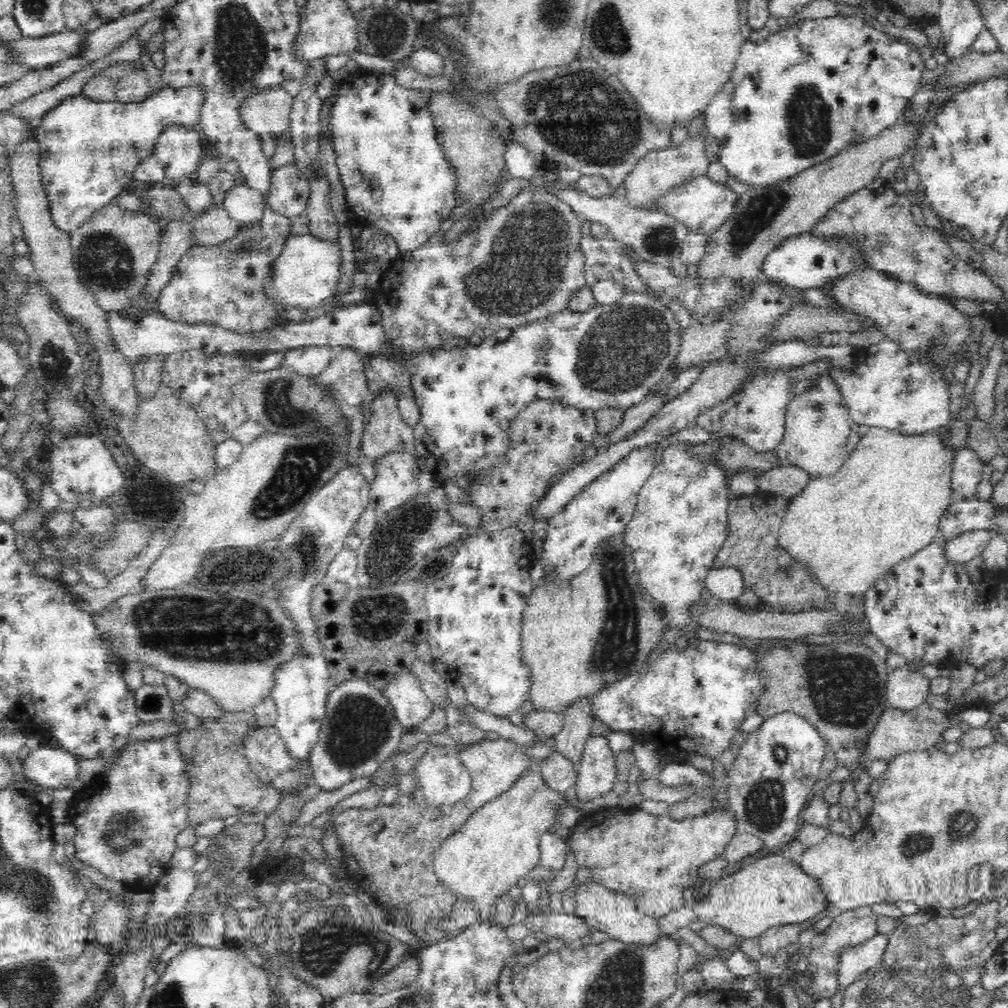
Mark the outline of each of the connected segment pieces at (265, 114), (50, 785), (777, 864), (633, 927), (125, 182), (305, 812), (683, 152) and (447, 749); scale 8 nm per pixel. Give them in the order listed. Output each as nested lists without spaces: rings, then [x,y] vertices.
[[[281,84],[255,89],[238,104],[242,122],[257,135],[273,132],[281,135],[291,128],[291,114],[295,96],[291,96]]]
[[[40,741],[23,762],[23,776],[37,789],[48,794],[54,789],[69,788],[78,776],[79,758],[57,745]]]
[[[768,854],[755,863],[742,867],[733,875],[724,875],[707,892],[706,902],[702,900],[694,903],[697,918],[703,922],[712,924],[721,924],[732,933],[743,939],[758,937],[768,928],[780,926],[783,924],[799,924],[814,918],[816,914],[824,912],[831,902],[829,901],[829,892],[825,891],[824,885],[808,872],[804,872],[799,861],[791,860],[782,854]]]
[[[586,882],[574,890],[576,916],[592,930],[601,931],[605,938],[634,944],[652,944],[658,940],[658,920],[638,910],[636,901],[628,894],[612,890],[598,882]]]
[[[166,84],[150,92],[144,100],[126,102],[92,101],[84,94],[72,95],[50,109],[36,127],[41,142],[39,164],[51,216],[56,226],[64,231],[74,231],[98,210],[113,204],[117,196],[130,190],[136,168],[144,158],[154,153],[159,134],[170,124],[196,125],[212,90],[208,84]]]
[[[372,777],[361,778],[358,780],[352,780],[348,784],[344,784],[341,788],[338,788],[334,791],[322,791],[316,795],[315,798],[310,799],[304,804],[300,813],[297,815],[297,818],[291,822],[290,825],[307,825],[310,822],[318,817],[323,812],[330,811],[329,807],[335,807],[340,801],[343,801],[345,798],[356,794],[369,788],[371,784]]]
[[[701,132],[693,137],[686,137],[677,146],[670,146],[664,149],[649,152],[638,161],[638,166],[634,172],[625,179],[627,189],[627,202],[633,207],[646,207],[646,202],[652,198],[667,192],[668,188],[687,184],[692,180],[706,174],[710,160],[706,157],[705,138]]]
[[[448,741],[431,745],[418,762],[414,774],[416,781],[419,777],[424,797],[426,797],[425,801],[434,806],[454,804],[454,802],[460,801],[471,788],[470,773],[466,771],[466,767],[462,766],[462,761],[454,750],[454,744],[451,745]]]

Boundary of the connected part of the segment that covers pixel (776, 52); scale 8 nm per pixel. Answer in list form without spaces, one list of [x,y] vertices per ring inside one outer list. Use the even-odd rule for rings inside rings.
[[[838,14],[826,18],[802,19],[792,22],[790,26],[784,26],[777,33],[770,33],[766,40],[752,41],[748,39],[744,41],[738,51],[737,60],[729,80],[721,86],[723,89],[720,92],[715,92],[703,110],[705,125],[709,134],[719,140],[718,160],[726,168],[730,178],[748,184],[751,188],[785,183],[786,180],[793,179],[800,172],[829,161],[834,155],[844,151],[846,147],[857,146],[859,142],[866,143],[869,140],[876,139],[887,128],[893,127],[901,120],[910,98],[919,89],[920,77],[924,70],[924,62],[920,59],[917,48],[908,46],[904,40],[886,34],[878,28],[874,28],[874,26],[868,26],[858,16]]]

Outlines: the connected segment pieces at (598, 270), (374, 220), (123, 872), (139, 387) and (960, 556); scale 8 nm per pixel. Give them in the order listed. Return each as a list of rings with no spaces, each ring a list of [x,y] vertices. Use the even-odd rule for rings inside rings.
[[[591,233],[584,234],[582,249],[584,250],[586,257],[585,275],[588,286],[594,284],[594,282],[598,282],[598,280],[615,280],[622,284],[624,292],[626,293],[639,292],[648,294],[660,303],[668,306],[670,296],[667,295],[667,292],[653,288],[653,286],[651,286],[651,284],[649,284],[649,282],[647,282],[647,280],[639,273],[639,262],[644,260],[636,252],[636,249],[624,245],[624,243],[610,235],[607,238],[604,238],[604,240],[600,240],[600,238],[592,236]]]
[[[373,71],[362,75],[362,78],[354,76],[352,84],[344,84],[339,88],[336,100],[331,108],[331,130],[332,130],[332,147],[337,155],[337,168],[341,175],[341,182],[345,189],[345,199],[350,213],[354,214],[356,224],[364,228],[364,224],[375,224],[381,227],[388,235],[392,236],[399,247],[399,252],[404,253],[414,251],[425,244],[433,235],[437,234],[442,222],[450,218],[455,208],[455,177],[450,164],[444,156],[443,148],[439,141],[437,131],[437,121],[433,115],[431,104],[433,103],[434,92],[420,89],[404,88],[396,83],[394,74],[381,73]]]
[[[170,735],[124,745],[108,769],[75,794],[66,815],[76,828],[72,840],[78,860],[113,880],[148,891],[171,868],[170,858],[177,848],[178,833],[188,827],[187,784],[179,774],[182,759]]]
[[[151,356],[133,368],[133,379],[140,401],[152,400],[162,386],[160,368],[165,356]]]
[[[988,529],[964,532],[944,544],[946,554],[950,560],[958,560],[965,564],[972,558],[982,555],[993,536],[994,532]]]

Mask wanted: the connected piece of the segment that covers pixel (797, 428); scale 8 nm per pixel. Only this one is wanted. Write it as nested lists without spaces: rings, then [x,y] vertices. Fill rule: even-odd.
[[[828,372],[823,374],[816,385],[804,391],[788,407],[785,418],[785,437],[778,446],[778,456],[782,465],[795,464],[807,470],[812,478],[838,472],[848,460],[848,436],[854,423],[851,411],[836,383]]]

